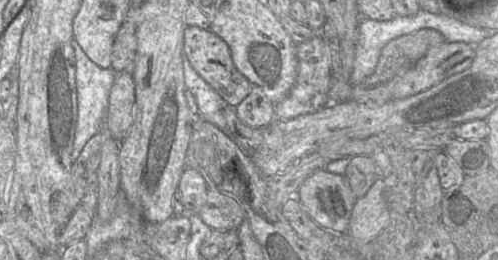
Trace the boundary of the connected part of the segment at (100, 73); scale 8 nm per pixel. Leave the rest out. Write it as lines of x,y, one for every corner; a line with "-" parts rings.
74,37
72,39
72,47
75,52
77,88
77,122
71,153
71,159
74,162
79,157
87,141
104,128
109,93
116,72
112,68
102,68
91,61

